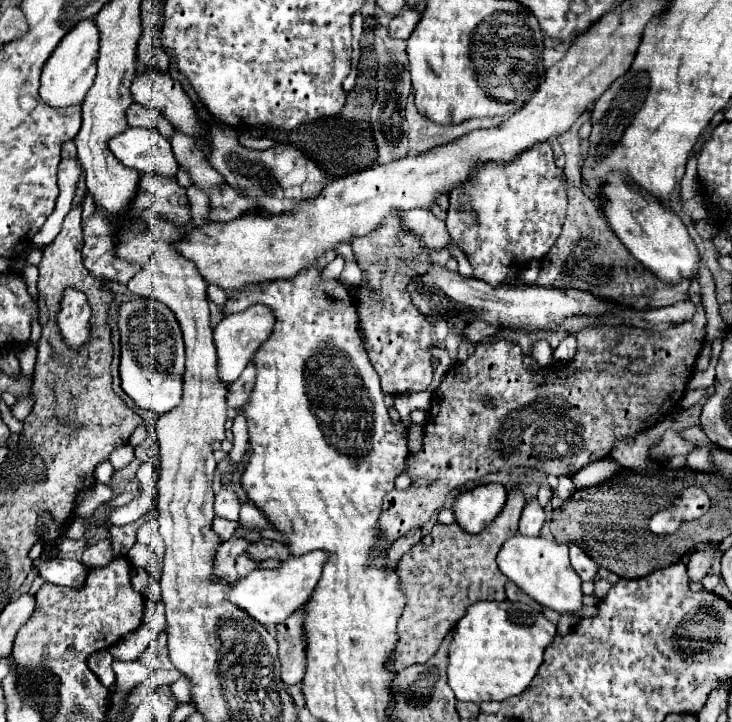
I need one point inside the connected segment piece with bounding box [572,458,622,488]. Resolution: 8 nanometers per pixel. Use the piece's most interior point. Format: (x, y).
(595, 472)

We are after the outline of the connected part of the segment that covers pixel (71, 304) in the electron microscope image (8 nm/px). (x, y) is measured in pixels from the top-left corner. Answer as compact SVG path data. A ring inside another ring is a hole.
M68 290L64 294L60 314L58 314L60 332L64 334L64 340L70 346L82 346L90 340L90 308L86 302L86 296L76 290Z

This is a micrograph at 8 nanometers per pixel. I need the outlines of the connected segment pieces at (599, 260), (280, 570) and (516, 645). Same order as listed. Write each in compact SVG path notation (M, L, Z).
M566 184L566 192L568 214L562 234L558 236L550 252L542 258L540 280L544 286L584 290L596 298L610 300L634 310L654 310L688 298L690 278L684 278L678 284L666 284L660 278L656 280L656 276L652 276L652 272L644 264L640 264L618 240L586 190Z
M316 550L316 552L304 554L300 558L290 556L284 562L280 562L278 568L272 568L272 570L270 568L266 568L266 570L252 570L248 576L240 578L236 584L232 584L226 590L226 598L234 606L238 606L244 612L248 612L248 616L254 618L262 626L280 624L308 600L308 596L312 594L314 586L320 580L322 562L326 558L328 558L326 552Z
M476 602L472 604L466 614L456 622L452 632L452 642L448 646L448 686L454 690L458 700L464 702L488 702L488 700L506 700L510 696L522 694L532 678L536 676L538 666L542 664L544 648L556 636L556 624L544 618L542 612L532 610L530 606L518 606L518 602Z

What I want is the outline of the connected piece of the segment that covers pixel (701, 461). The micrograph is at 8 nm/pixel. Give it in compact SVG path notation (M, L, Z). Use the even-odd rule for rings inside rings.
M696 446L688 454L688 466L700 472L712 472L712 462L710 462L710 448L708 446Z

